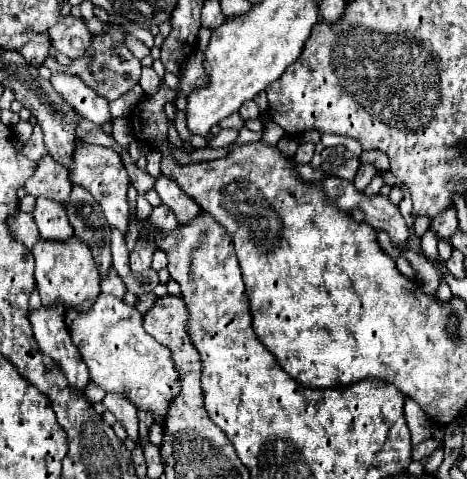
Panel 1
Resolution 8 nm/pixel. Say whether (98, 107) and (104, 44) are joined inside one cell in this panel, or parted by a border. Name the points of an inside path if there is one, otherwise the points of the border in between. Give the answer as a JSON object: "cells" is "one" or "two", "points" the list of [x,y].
{"cells":"two","points":[[64,70],[79,77],[85,85],[91,87],[95,93],[98,93],[110,102]]}

